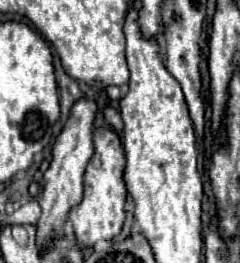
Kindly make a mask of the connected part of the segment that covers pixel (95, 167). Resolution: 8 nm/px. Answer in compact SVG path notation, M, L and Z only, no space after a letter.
M95 128L93 142L95 142L95 154L89 160L87 170L85 170L83 200L77 206L73 206L69 212L77 242L81 246L93 246L99 240L113 240L121 232L121 226L125 220L127 186L123 180L125 156L123 156L121 140L111 128Z

